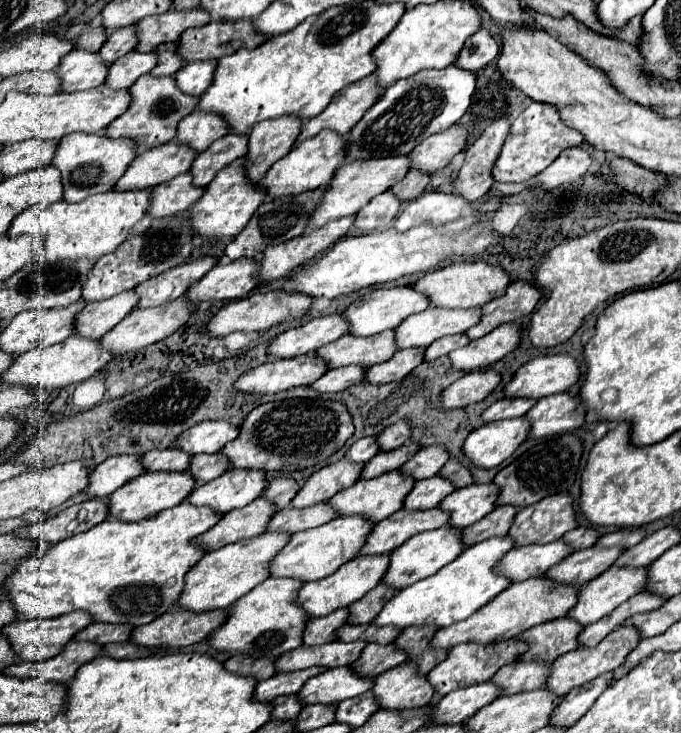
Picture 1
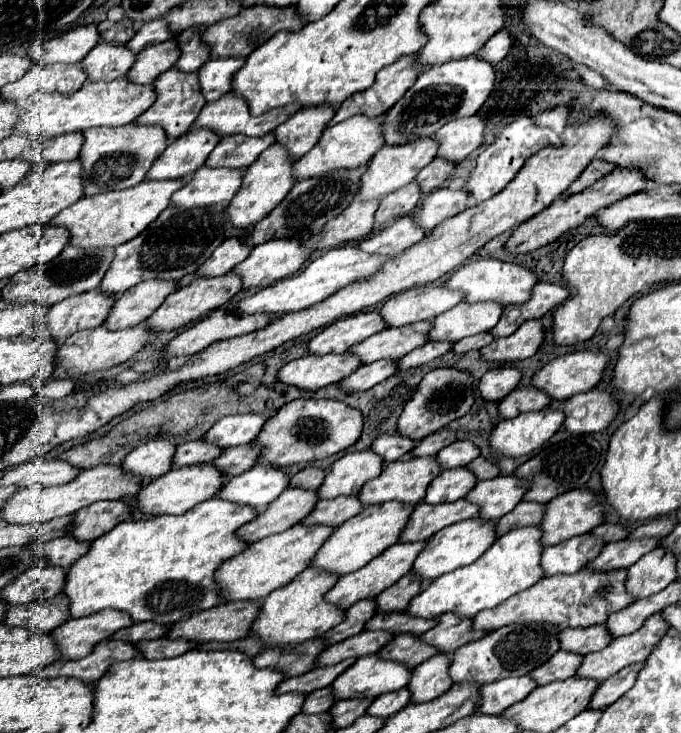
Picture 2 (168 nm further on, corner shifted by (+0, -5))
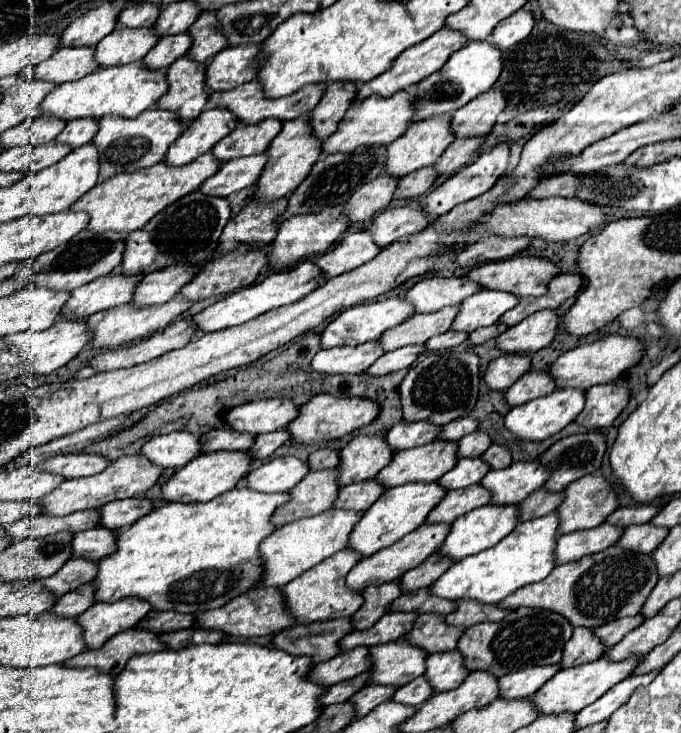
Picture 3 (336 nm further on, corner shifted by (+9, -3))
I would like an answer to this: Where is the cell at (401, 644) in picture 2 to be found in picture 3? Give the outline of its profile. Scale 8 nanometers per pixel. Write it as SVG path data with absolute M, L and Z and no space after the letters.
M419 614L413 628L403 636L403 640L407 640L411 646L419 646L427 654L435 654L435 652L455 650L457 638L461 634L463 630L449 630L449 626L445 626L443 616L437 618Z

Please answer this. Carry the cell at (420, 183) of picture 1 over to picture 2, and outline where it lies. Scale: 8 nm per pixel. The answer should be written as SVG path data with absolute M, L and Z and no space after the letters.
M436 158L432 164L422 168L422 172L416 176L416 182L422 186L422 194L430 194L432 190L440 188L452 174L452 170L458 166L458 162Z

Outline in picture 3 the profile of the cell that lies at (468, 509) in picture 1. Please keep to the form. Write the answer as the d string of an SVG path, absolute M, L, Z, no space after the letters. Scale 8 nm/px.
M533 460L513 462L503 470L491 470L479 484L491 492L493 506L509 506L523 502L531 492L541 488L545 478L549 478L549 472L539 460Z

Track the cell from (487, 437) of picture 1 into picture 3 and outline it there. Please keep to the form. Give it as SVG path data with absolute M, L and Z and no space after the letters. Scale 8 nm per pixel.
M555 390L553 394L549 394L545 398L537 398L523 406L511 408L505 416L505 430L509 430L519 440L527 440L527 442L545 440L545 438L561 432L569 422L573 422L575 416L583 410L583 404L585 404L583 390Z

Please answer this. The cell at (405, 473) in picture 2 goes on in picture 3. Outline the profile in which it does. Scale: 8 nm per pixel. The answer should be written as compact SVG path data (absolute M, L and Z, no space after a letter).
M429 442L425 446L395 452L391 462L375 476L385 488L395 488L409 482L435 482L453 468L455 442Z

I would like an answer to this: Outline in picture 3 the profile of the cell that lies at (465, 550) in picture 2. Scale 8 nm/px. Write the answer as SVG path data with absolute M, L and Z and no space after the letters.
M481 506L475 508L473 512L467 512L465 516L457 518L451 524L451 530L447 534L447 538L443 540L443 544L439 546L437 554L443 558L449 558L453 562L463 560L465 556L477 554L485 548L495 546L501 538L505 538L513 528L517 526L517 506Z

